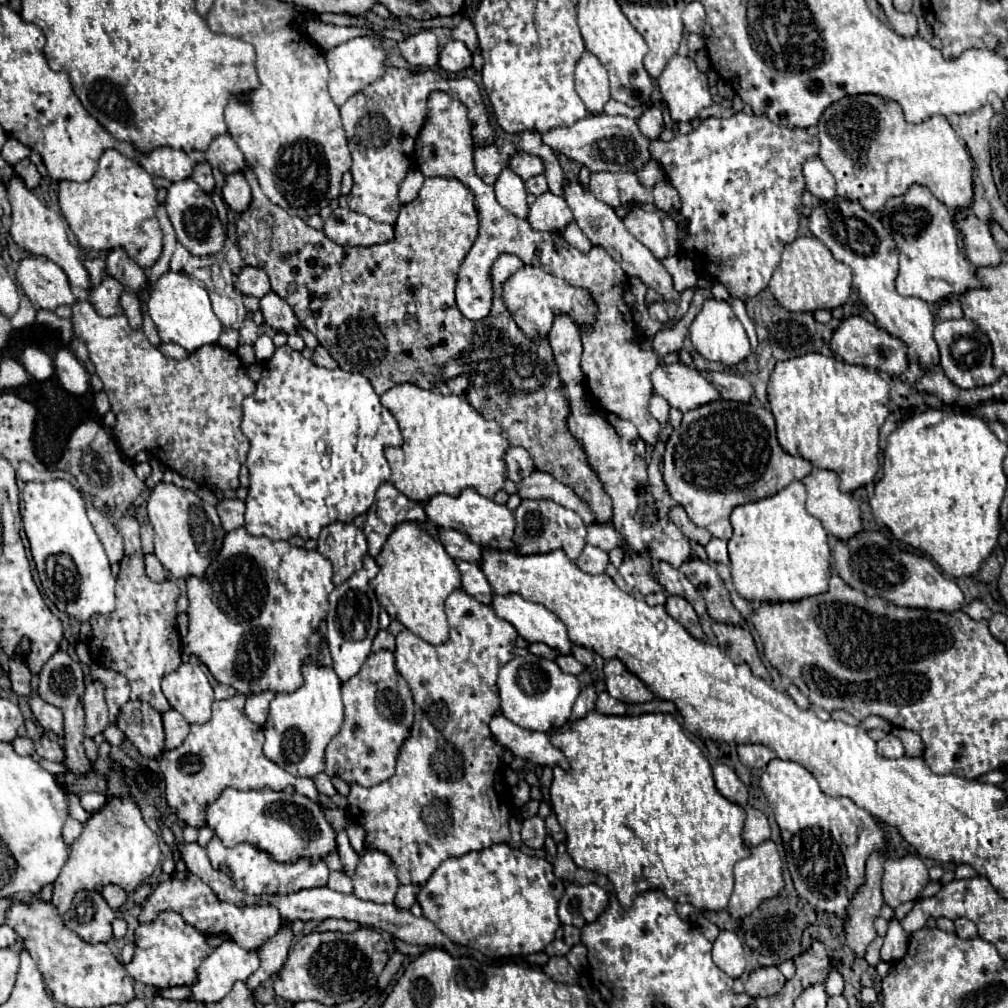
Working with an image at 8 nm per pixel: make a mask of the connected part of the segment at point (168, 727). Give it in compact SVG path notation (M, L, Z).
M174 709L162 713L164 719L164 731L166 731L166 749L174 749L184 741L184 735L188 735L188 721Z

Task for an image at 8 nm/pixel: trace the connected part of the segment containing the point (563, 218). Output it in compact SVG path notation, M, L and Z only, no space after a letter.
M542 193L540 197L536 197L536 201L530 205L530 213L528 213L528 223L532 229L536 231L556 231L562 233L568 225L568 221L572 221L572 211L566 205L566 201L562 197L548 193Z

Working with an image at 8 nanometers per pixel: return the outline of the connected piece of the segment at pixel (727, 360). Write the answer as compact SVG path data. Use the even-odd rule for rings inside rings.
M708 299L702 305L702 311L698 313L698 317L694 319L694 323L690 325L690 339L694 343L694 349L708 361L718 361L726 367L734 367L740 361L744 361L750 353L750 343L748 343L748 335L742 327L742 323L736 319L732 307L724 301L716 301L716 299Z

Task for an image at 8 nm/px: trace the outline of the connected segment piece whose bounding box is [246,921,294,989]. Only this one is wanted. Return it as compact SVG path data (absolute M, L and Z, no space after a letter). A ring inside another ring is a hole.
M286 921L284 927L272 937L268 939L268 943L264 943L260 949L258 949L258 959L260 959L260 967L246 979L246 985L248 987L258 987L261 980L270 979L270 975L278 973L280 971L280 963L286 961L286 955L288 955L288 949L292 945L292 931L290 931L290 923Z

